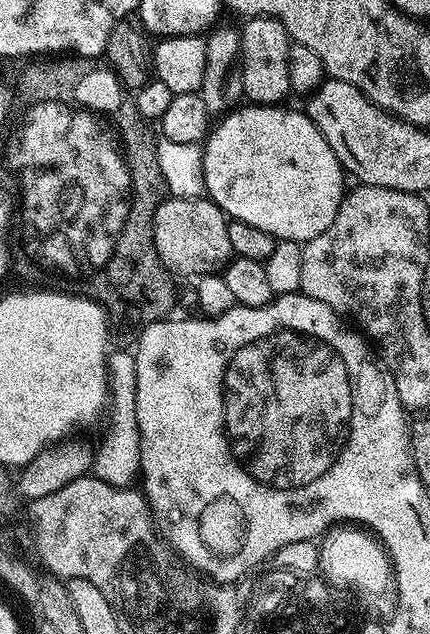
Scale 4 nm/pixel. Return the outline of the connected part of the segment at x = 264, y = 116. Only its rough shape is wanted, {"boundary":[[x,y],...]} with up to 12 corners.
{"boundary":[[239,105],[202,147],[205,194],[279,241],[315,239],[342,163],[286,105]]}

